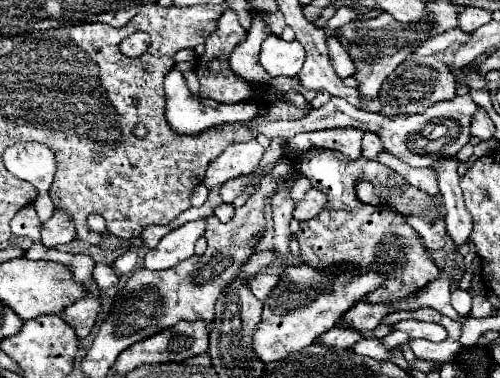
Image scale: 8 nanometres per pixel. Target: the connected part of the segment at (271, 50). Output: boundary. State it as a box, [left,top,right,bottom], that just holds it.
[260,36,306,76]

